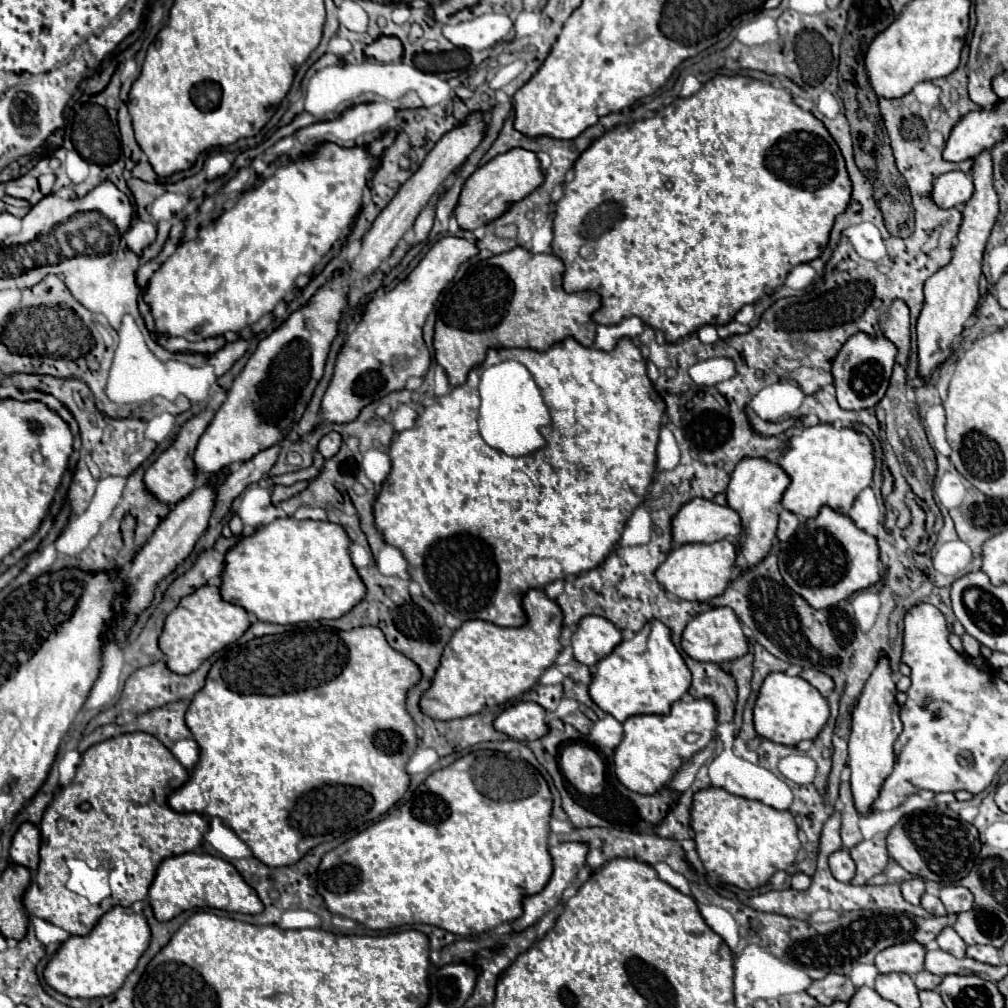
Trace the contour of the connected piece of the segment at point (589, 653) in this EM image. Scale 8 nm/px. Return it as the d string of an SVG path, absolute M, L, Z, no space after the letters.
M584 616L570 638L574 658L584 666L594 666L608 656L620 640L620 630L602 616Z

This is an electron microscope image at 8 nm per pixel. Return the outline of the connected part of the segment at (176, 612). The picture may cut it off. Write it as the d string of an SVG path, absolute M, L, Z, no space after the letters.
M202 586L198 588L198 592L184 596L180 604L166 616L164 630L160 634L158 644L166 656L166 666L170 672L190 674L208 656L236 642L246 632L248 626L250 626L250 620L244 608L222 600L220 590L216 586Z

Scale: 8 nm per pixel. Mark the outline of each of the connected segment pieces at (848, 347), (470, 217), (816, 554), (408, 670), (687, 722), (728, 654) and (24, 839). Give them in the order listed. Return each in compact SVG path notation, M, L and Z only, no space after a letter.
M858 332L852 338L848 338L848 342L842 346L842 350L838 352L838 356L832 364L832 376L834 376L836 398L838 398L840 408L864 410L864 408L876 406L886 394L896 352L898 352L898 348L882 334L872 336L866 332Z
M512 148L504 154L498 154L488 164L480 166L464 184L460 202L456 206L456 218L460 228L476 230L480 224L498 218L510 204L528 196L534 188L544 182L544 170L536 152L524 148Z
M822 508L816 518L806 520L778 556L784 582L816 610L830 608L850 594L876 584L880 580L878 564L876 538L856 528L848 516L832 508Z
M296 626L288 632L274 634L274 636L262 636L254 638L246 644L238 644L228 648L210 668L206 676L204 688L194 696L186 710L186 726L190 728L194 740L200 746L200 760L194 766L190 778L186 784L182 784L170 798L168 804L176 812L196 812L202 816L218 816L228 828L234 830L234 834L246 842L246 846L252 850L252 856L264 862L270 868L296 864L310 848L334 840L342 834L358 834L364 828L368 828L374 818L388 812L408 790L410 778L404 770L408 758L414 754L418 746L414 722L410 714L406 712L404 700L410 686L414 686L420 680L418 666L390 648L384 634L376 626L360 626L348 632L326 628L326 626Z
M689 693L672 704L670 714L640 714L628 718L624 722L624 738L614 752L614 770L618 780L638 794L658 792L682 764L714 740L714 728L716 708L712 700L696 699Z
M710 608L688 622L682 634L682 650L694 660L720 664L720 662L732 662L744 656L748 650L748 640L742 634L738 616L730 608Z
M22 822L18 832L12 838L10 856L16 864L22 864L30 870L38 868L38 850L40 850L40 830L32 822Z

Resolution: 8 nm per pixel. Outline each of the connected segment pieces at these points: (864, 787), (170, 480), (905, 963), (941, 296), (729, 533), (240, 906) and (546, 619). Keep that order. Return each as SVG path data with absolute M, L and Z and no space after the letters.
M880 656L872 676L868 678L862 696L852 712L852 734L848 740L848 752L850 752L850 784L854 794L856 810L870 816L870 806L876 800L882 782L892 772L894 766L894 752L892 744L902 732L900 722L900 704L896 702L896 682L892 680L892 668L888 656Z
M202 410L200 414L196 414L194 418L186 420L180 428L180 432L176 434L176 440L156 458L154 464L150 464L150 468L144 474L144 482L146 488L158 496L158 500L174 506L178 500L186 498L194 488L196 488L196 478L198 478L198 470L194 464L194 448L198 446L200 436L204 434L204 430L208 428L210 420L212 420L214 412L212 410Z
M916 940L894 944L876 956L876 968L880 974L888 972L906 972L914 974L924 968L924 946Z
M982 150L974 158L972 166L972 182L974 182L974 194L964 204L962 212L962 226L958 232L956 246L952 250L952 260L944 268L940 268L936 274L932 274L924 284L924 308L916 322L916 334L918 334L918 378L924 382L930 382L930 376L934 368L940 366L942 360L946 360L950 346L956 342L956 338L962 334L966 322L972 318L980 292L978 282L982 276L982 256L984 246L990 236L990 230L998 216L998 194L994 190L994 168L992 168L992 154L990 150Z
M692 498L672 518L674 544L710 544L724 538L736 538L740 530L740 516L732 508L706 498Z
M194 852L166 858L158 866L156 878L148 890L148 902L158 922L168 922L180 912L192 908L216 908L224 912L242 912L242 914L262 912L262 902L258 900L256 892L242 880L242 876L238 876L238 870L230 862L210 854L194 854Z
M528 590L522 598L526 624L502 628L484 620L466 620L442 652L430 688L420 698L420 710L436 720L454 720L500 706L538 682L542 672L554 664L560 644L562 610L542 590Z

